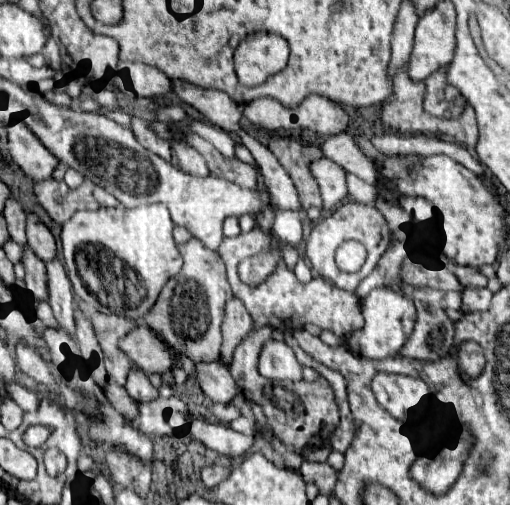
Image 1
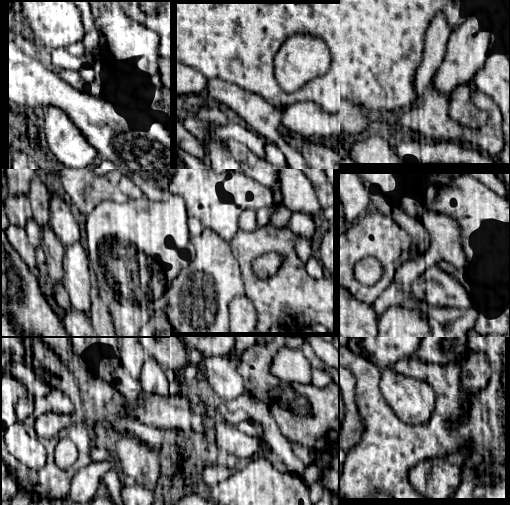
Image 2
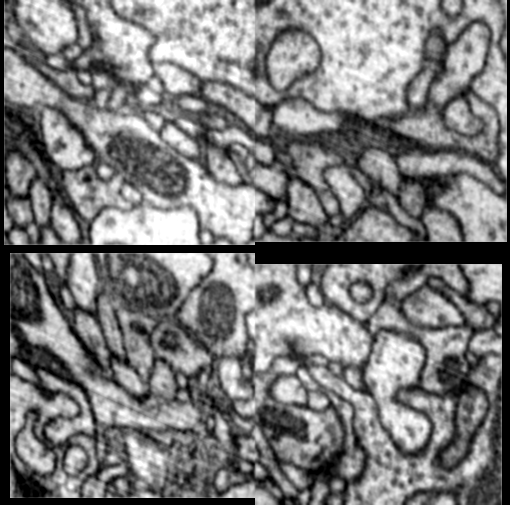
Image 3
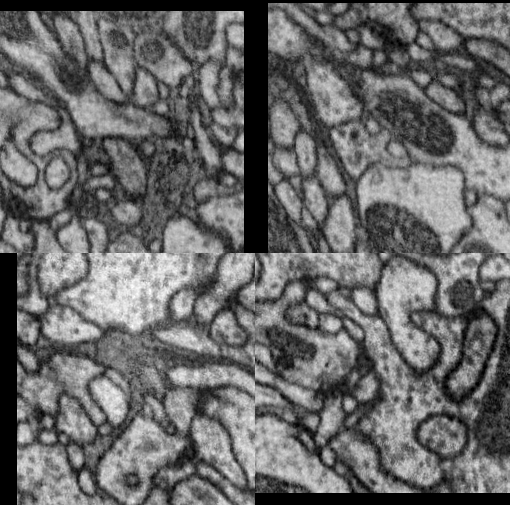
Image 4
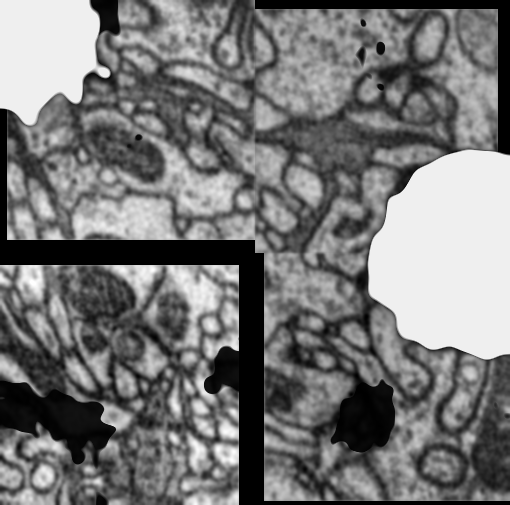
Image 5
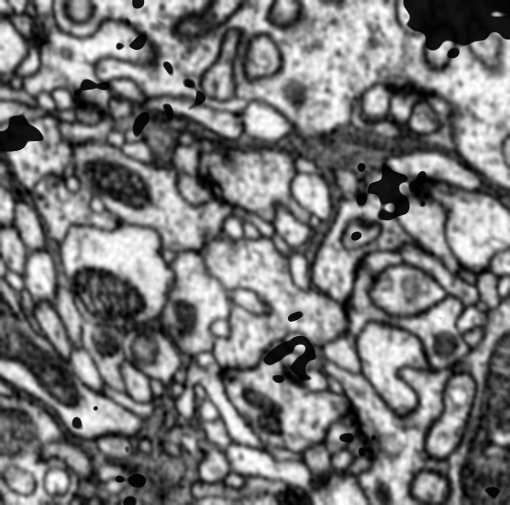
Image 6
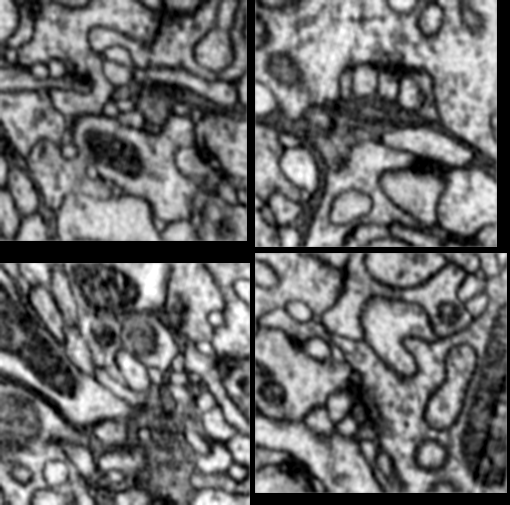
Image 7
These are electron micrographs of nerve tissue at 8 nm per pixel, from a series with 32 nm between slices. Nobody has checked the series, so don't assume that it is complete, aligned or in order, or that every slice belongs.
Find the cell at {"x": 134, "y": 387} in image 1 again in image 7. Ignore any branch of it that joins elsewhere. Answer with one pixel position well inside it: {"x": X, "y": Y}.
{"x": 136, "y": 377}

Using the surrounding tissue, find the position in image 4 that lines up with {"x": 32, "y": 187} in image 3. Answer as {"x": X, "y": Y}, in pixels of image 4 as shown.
{"x": 299, "y": 145}

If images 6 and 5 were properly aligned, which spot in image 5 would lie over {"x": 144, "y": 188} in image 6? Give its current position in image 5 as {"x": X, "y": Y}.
{"x": 155, "y": 157}

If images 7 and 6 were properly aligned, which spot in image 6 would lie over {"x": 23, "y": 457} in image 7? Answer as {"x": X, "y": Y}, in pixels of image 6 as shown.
{"x": 25, "y": 465}

